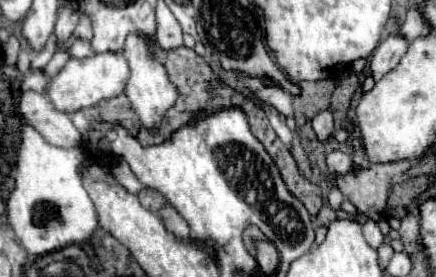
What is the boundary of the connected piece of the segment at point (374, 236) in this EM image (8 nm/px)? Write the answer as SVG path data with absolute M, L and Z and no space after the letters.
M367 219L367 221L363 223L363 237L365 237L365 241L367 241L373 249L379 249L379 245L383 243L383 235L381 235L381 231L379 231L379 225L377 225L375 221L371 221L371 219Z

